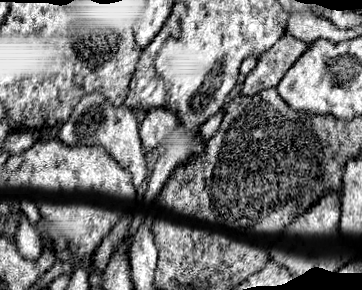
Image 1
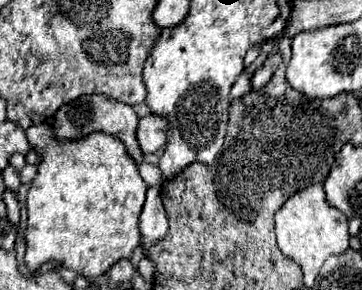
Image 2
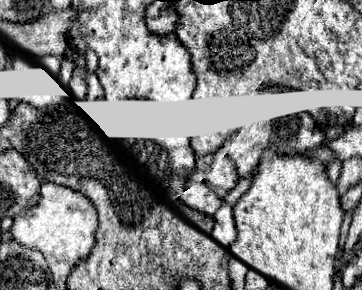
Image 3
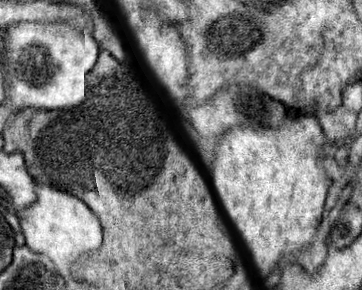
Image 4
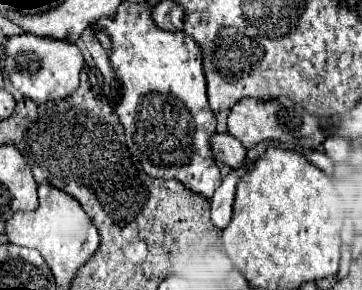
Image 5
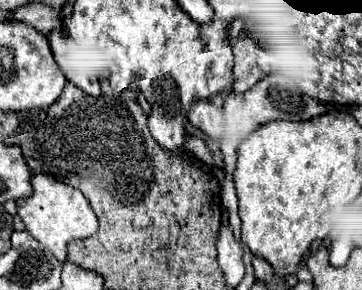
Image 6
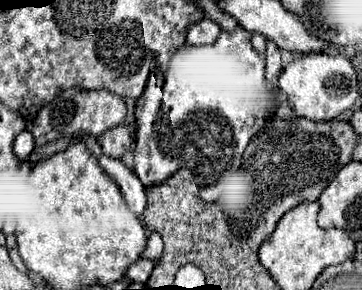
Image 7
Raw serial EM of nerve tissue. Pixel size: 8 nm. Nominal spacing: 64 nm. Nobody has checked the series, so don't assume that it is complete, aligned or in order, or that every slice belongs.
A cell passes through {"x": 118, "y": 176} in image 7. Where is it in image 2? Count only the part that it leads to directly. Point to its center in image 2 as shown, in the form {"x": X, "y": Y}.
{"x": 152, "y": 219}

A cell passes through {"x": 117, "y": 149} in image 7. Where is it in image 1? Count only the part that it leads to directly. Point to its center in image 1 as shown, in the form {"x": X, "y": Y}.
{"x": 159, "y": 125}

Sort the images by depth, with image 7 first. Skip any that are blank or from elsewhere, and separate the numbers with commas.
7, 5, 3, 2, 4, 6, 1

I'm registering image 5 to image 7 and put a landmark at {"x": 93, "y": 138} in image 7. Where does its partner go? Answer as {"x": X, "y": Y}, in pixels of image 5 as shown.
{"x": 261, "y": 150}

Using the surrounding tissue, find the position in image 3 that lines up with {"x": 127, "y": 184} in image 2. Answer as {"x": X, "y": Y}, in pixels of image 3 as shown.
{"x": 250, "y": 209}

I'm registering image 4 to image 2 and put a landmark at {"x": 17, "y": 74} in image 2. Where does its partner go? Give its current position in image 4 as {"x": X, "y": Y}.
{"x": 332, "y": 62}

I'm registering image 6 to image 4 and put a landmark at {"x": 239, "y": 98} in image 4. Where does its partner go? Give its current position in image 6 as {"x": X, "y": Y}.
{"x": 278, "y": 95}

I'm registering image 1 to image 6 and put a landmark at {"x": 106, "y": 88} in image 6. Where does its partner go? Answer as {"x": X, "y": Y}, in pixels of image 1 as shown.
{"x": 240, "y": 89}

